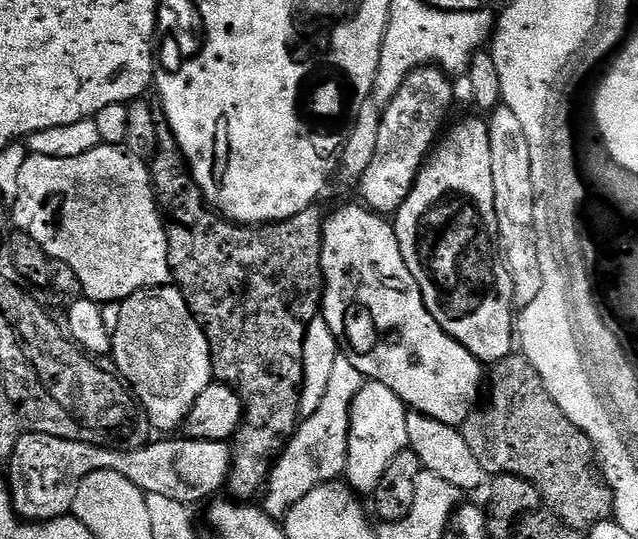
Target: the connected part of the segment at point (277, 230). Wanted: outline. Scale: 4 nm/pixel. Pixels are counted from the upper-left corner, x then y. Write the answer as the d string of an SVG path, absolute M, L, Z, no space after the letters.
M162 114L157 115L156 125L158 146L150 161L150 171L156 202L168 229L172 279L186 298L196 321L203 326L212 347L213 377L221 384L229 384L243 403L244 418L234 437L232 469L226 492L237 501L248 502L261 495L276 457L296 435L302 420L300 392L304 387L304 343L308 327L321 315L324 302L322 250L326 216L319 212L319 207L313 206L288 220L253 226L238 224L220 215L196 184L168 119Z

